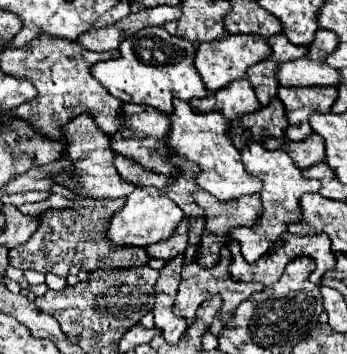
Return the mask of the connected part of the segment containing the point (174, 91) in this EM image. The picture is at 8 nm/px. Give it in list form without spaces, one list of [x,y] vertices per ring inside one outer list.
[[[151,26],[135,32],[135,36],[129,36],[119,44],[119,58],[111,58],[105,62],[97,62],[91,66],[91,74],[95,74],[95,80],[107,88],[107,92],[121,102],[135,102],[135,104],[147,104],[157,108],[163,114],[169,114],[171,100],[191,100],[191,98],[205,98],[209,92],[199,76],[199,72],[193,66],[193,54],[195,44],[171,36],[161,26]]]

